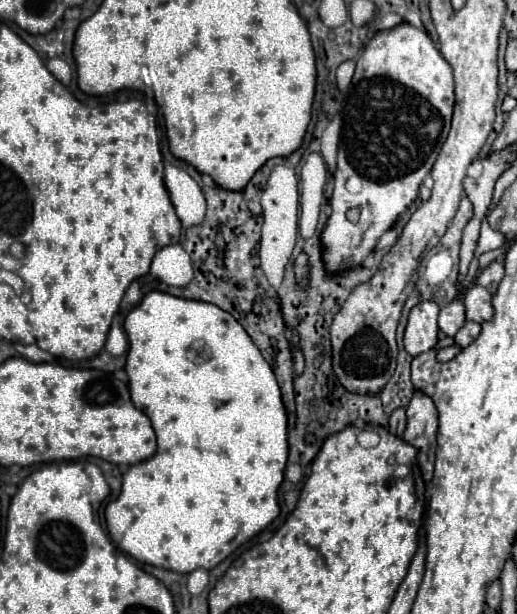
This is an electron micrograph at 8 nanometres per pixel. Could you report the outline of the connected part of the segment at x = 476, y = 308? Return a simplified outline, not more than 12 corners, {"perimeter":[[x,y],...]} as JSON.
{"perimeter":[[473,285],[465,291],[465,315],[483,323],[493,317],[491,293]]}

